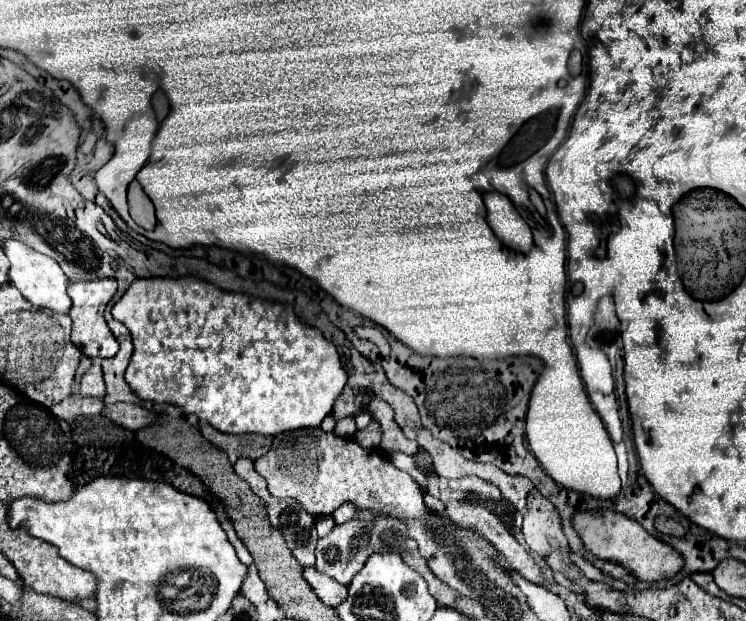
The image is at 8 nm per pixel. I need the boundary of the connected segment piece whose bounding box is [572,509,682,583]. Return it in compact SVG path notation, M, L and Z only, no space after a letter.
M602 509L602 511L580 511L572 515L572 527L580 535L584 547L596 555L598 559L614 561L628 569L636 579L640 581L660 581L660 579L670 579L682 569L682 557L676 549L670 545L658 541L652 537L638 521L632 521L630 517Z

